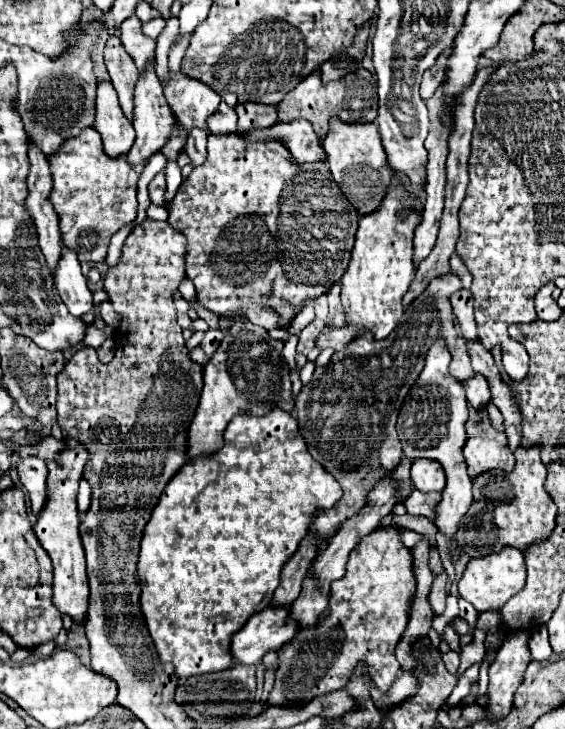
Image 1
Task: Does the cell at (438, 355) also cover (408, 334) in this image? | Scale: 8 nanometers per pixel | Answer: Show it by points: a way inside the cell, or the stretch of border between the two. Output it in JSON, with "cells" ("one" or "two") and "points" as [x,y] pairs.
{"cells":"two","points":[[396,423],[400,407],[408,391],[416,383],[424,368],[427,352],[436,343],[441,334],[451,355],[450,375],[462,382]]}

